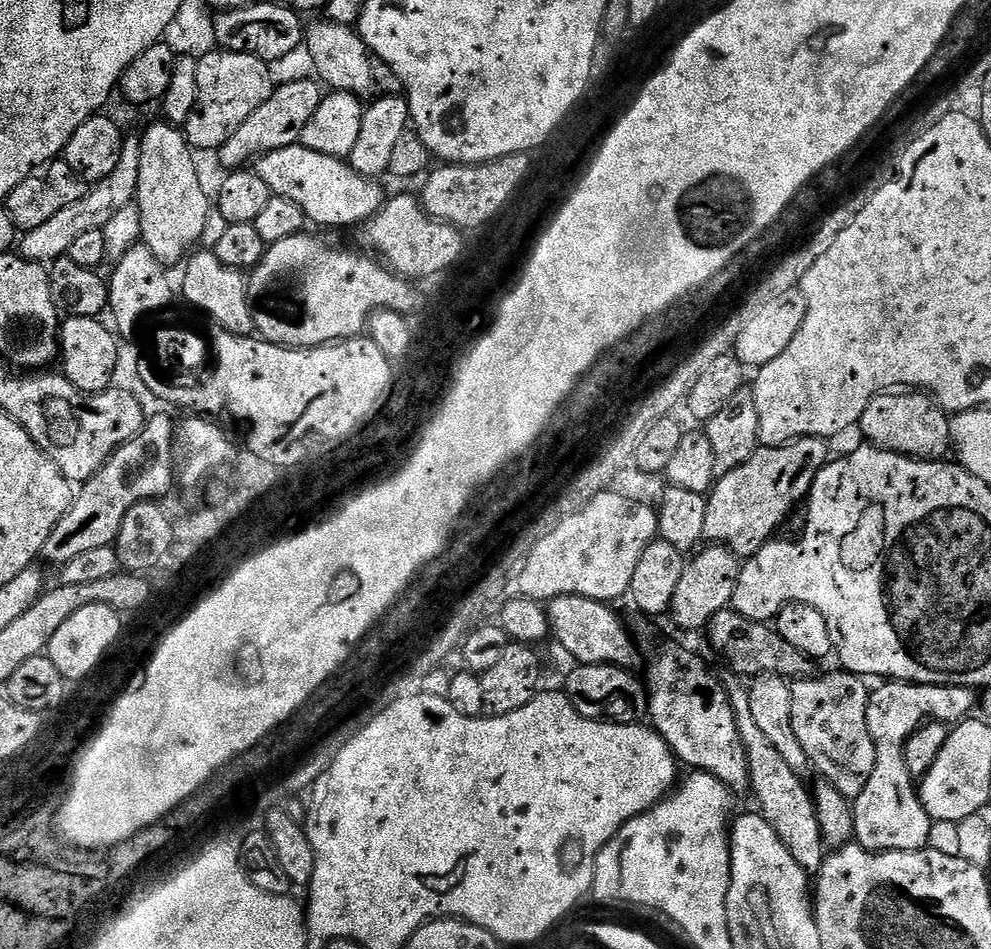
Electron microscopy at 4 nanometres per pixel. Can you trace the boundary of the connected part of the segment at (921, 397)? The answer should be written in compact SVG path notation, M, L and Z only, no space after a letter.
M893 390L875 396L866 406L858 425L858 432L865 436L873 448L894 454L911 456L917 460L943 461L952 448L950 416L931 395L920 390Z

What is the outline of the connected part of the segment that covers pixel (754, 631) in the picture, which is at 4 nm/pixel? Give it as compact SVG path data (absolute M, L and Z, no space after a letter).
M725 610L714 614L709 622L706 635L712 643L712 648L733 668L735 675L740 678L755 678L758 676L782 676L791 682L799 680L811 673L813 661L806 654L798 654L790 642L778 635L771 623L762 620L751 620L734 610Z

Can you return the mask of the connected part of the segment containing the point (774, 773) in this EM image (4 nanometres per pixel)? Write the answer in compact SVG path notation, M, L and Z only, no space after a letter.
M732 678L728 680L726 687L729 702L732 704L736 715L737 729L741 732L741 740L745 744L745 754L749 762L749 778L751 780L751 791L756 792L756 800L760 803L759 815L770 822L772 829L782 838L782 846L790 850L790 858L802 866L802 870L809 874L819 873L820 867L826 859L826 845L822 838L822 826L818 822L816 807L812 801L809 785L804 785L801 773L794 769L782 759L782 754L774 750L770 738L758 730L754 723L754 714L750 714L750 694L741 681Z

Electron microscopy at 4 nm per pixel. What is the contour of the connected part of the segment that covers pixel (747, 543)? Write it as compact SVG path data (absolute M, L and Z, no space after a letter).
M811 436L777 448L760 446L742 466L723 473L707 497L704 540L729 548L741 558L758 554L777 535L776 527L791 514L792 507L811 492L816 476L829 463L828 444L827 439Z

